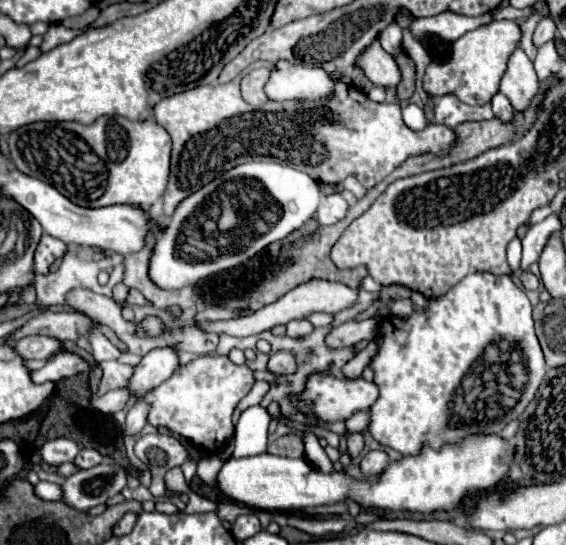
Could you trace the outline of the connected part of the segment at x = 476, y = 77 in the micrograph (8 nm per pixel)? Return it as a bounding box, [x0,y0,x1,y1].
[422,20,520,106]

